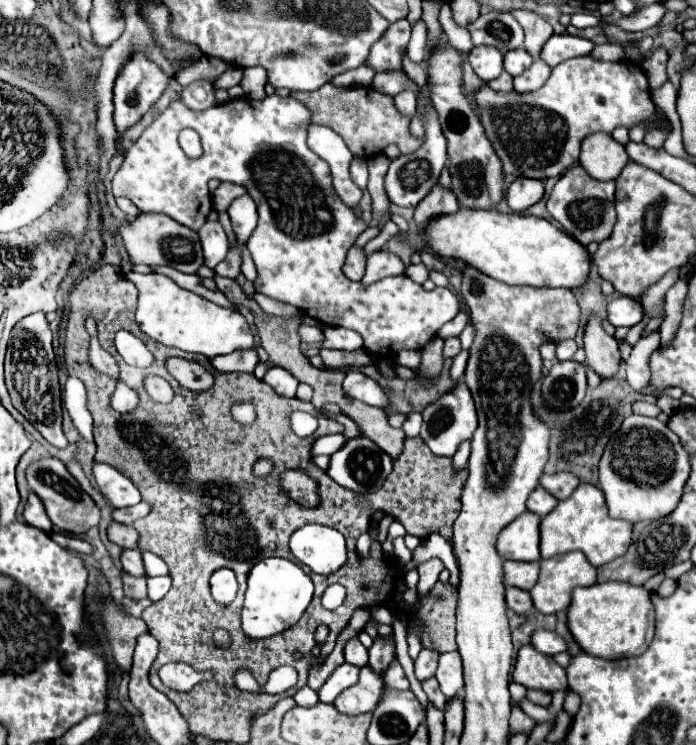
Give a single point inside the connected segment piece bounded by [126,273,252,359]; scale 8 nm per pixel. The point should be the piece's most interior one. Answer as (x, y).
(167, 313)

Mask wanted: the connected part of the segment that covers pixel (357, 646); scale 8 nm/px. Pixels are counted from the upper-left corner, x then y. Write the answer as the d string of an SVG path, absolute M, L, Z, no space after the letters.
M354 637L346 643L344 659L356 667L364 667L368 663L368 649L358 641L358 637Z

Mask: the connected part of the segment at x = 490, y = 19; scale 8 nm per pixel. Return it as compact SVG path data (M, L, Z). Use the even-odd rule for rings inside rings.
M484 11L474 23L468 25L474 45L492 45L500 53L522 47L524 31L520 23L502 11Z

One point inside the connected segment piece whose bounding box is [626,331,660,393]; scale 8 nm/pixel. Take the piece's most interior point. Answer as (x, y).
(639, 377)

